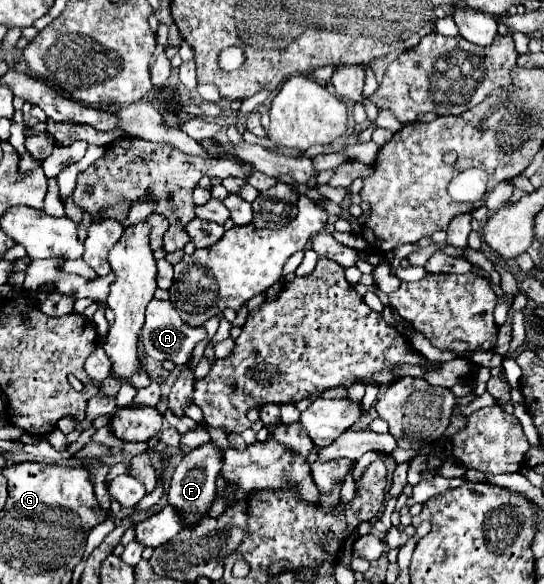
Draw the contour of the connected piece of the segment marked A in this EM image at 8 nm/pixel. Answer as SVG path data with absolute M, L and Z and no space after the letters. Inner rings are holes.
M152 300L146 308L146 322L144 322L144 328L142 328L142 334L140 334L140 344L144 348L144 352L154 358L154 360L172 360L174 364L182 366L188 362L194 346L208 338L206 330L202 326L198 328L192 328L188 326L186 322L182 322L180 314L176 312L174 304L172 302L162 302L162 300Z

